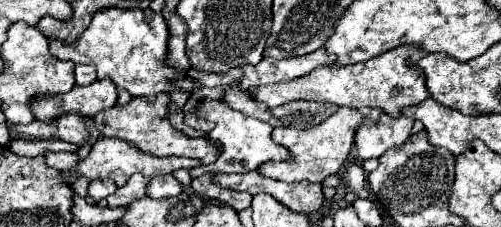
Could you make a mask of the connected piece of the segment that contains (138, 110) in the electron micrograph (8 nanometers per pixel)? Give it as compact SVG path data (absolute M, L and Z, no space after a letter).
M158 93L154 101L148 101L146 97L132 97L124 107L116 105L104 111L98 111L94 115L96 129L104 137L118 137L136 149L148 153L148 155L178 155L178 157L190 157L190 159L200 159L204 165L214 163L218 159L218 149L214 141L208 139L192 139L178 129L172 127L166 107L170 103L170 97L166 93Z

